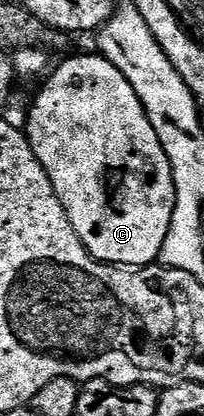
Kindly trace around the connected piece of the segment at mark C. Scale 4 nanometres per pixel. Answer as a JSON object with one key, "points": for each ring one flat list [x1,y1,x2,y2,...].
{"points":[[100,55,69,57,57,70,55,69,44,78,45,86,38,91,37,98,33,101,33,109,31,105,27,113,27,136,30,147,47,171,47,179,51,179,51,187,55,187,55,195,59,195,59,203,63,203,63,211,67,211,67,219,71,219,71,227,75,227,75,235,79,235,79,239,96,261,122,267,144,267,154,264,161,256,161,248,167,238,168,228,171,227,172,215,175,214,175,175,171,171,171,159,167,159,167,151,163,151,163,143,159,143,159,135,155,135,155,128,151,127,151,120,147,119,147,111,139,95,135,95,135,87,127,83,119,67,115,67]]}

